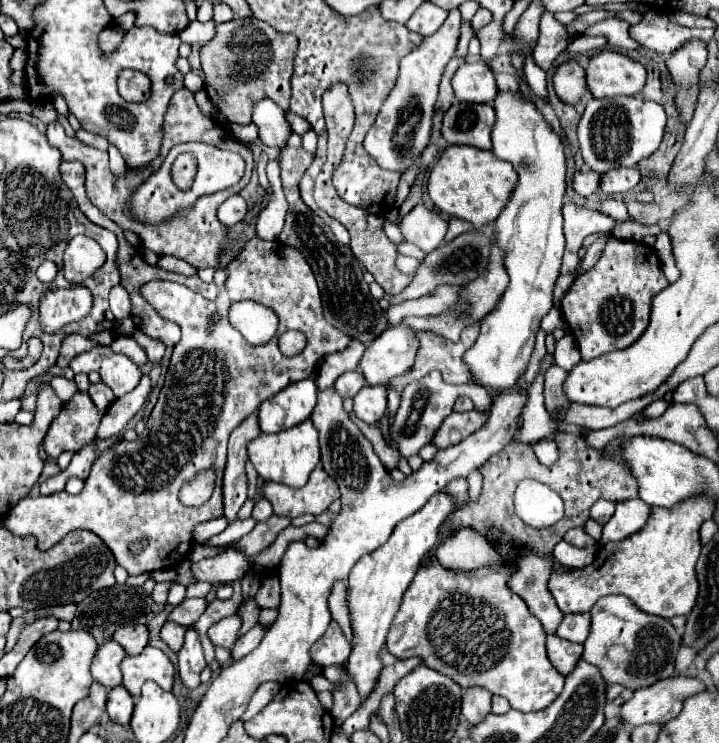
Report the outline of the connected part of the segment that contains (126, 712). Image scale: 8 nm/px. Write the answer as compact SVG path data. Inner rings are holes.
M115 686L107 694L107 712L113 722L117 724L129 724L131 714L133 714L133 696L127 694L123 686Z

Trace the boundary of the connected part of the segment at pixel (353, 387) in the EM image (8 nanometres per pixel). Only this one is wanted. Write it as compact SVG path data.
M347 372L341 374L341 378L337 378L337 382L333 384L333 388L337 390L337 394L345 400L345 398L353 398L357 394L357 390L361 390L365 386L363 382L363 374L359 372Z

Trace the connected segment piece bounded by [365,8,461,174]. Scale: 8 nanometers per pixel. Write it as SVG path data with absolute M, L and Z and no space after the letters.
M457 8L449 10L449 16L441 26L441 30L427 36L425 42L421 42L421 46L417 46L401 60L397 86L387 96L385 104L377 114L375 124L371 126L365 138L365 150L377 160L377 164L383 170L391 170L399 174L407 172L429 144L439 82L447 62L455 56L455 48L459 40L459 24L461 24L459 10Z

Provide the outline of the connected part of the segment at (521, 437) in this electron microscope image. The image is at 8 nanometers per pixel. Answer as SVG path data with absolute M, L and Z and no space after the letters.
M547 354L541 364L541 374L529 386L529 402L523 408L523 426L515 434L517 442L539 442L543 438L551 438L557 432L557 424L547 416L543 406L543 374L553 364L553 356Z

